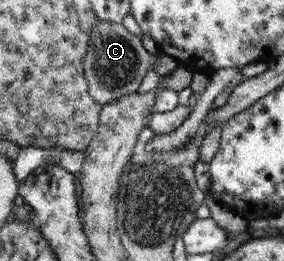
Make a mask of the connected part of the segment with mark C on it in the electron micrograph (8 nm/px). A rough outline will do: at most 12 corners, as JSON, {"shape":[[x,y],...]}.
{"shape":[[99,21],[83,55],[87,94],[101,106],[136,92],[147,69],[179,65],[149,54],[121,24]]}

